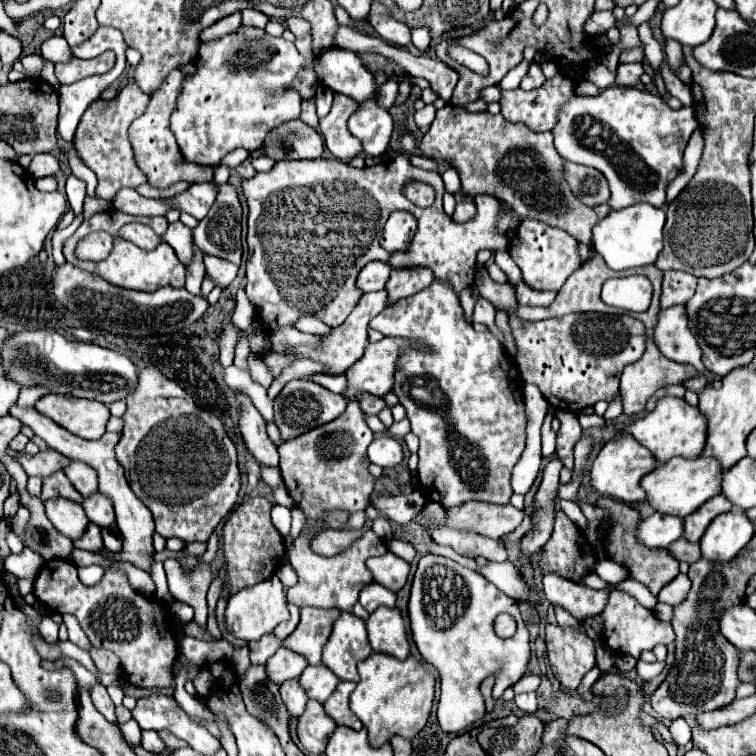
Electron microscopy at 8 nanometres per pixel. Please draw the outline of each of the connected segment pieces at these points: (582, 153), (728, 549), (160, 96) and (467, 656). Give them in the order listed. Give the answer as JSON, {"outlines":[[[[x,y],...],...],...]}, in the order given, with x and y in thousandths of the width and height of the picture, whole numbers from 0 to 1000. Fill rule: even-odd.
{"outlines":[[[[803,115],[790,128],[758,126],[739,149],[731,179],[734,197],[747,213],[787,221],[803,234],[808,276],[827,276],[840,269],[877,274],[882,245],[901,224],[903,200],[922,168],[917,142],[893,147],[856,120]]],[[[964,676],[948,681],[930,708],[927,731],[935,739],[967,742],[996,710],[999,694],[988,687],[985,676]]],[[[237,91],[226,94],[226,99],[216,107],[216,115],[210,115],[210,120],[205,120],[200,126],[200,136],[197,136],[192,152],[179,157],[171,168],[171,187],[176,192],[181,221],[194,231],[197,242],[208,250],[221,250],[237,239],[247,239],[247,242],[279,239],[282,229],[284,229],[282,221],[269,221],[269,218],[258,218],[258,216],[245,213],[237,194],[234,194],[231,179],[224,168],[224,157],[234,142],[234,128],[237,128],[237,120],[239,120],[245,102],[247,99]]],[[[562,734],[554,739],[544,776],[541,816],[557,869],[581,888],[583,922],[578,933],[578,951],[589,970],[612,970],[620,959],[639,951],[642,927],[634,911],[639,898],[647,893],[655,896],[652,922],[657,925],[671,909],[681,906],[697,890],[702,853],[684,795],[657,779],[639,761],[610,750],[599,739],[578,734]],[[660,811],[673,811],[684,819],[684,837],[676,845],[663,845],[652,835],[652,819]]]]}

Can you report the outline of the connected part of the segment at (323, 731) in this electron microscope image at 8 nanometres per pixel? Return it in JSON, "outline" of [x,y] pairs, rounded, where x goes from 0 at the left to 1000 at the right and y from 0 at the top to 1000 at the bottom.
{"outline":[[[409,927],[403,943],[396,948],[393,972],[409,996],[427,996],[443,962],[446,959],[438,948],[433,948],[427,930]]]}

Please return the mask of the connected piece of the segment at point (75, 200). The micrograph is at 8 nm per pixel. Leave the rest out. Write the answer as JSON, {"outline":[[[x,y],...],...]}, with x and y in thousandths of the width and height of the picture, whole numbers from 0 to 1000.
{"outline":[[[91,231],[86,253],[89,253],[89,263],[91,263],[91,271],[99,279],[99,284],[107,282],[110,279],[110,263],[112,263],[112,239],[99,234],[99,231]]]}

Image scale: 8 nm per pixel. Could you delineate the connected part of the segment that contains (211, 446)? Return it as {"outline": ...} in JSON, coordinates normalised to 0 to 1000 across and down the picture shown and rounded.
{"outline":[[[202,483],[184,493],[181,515],[168,522],[168,544],[163,549],[165,567],[160,583],[152,591],[155,607],[165,620],[165,631],[176,652],[194,668],[202,679],[208,705],[221,710],[234,710],[242,718],[274,718],[287,692],[300,684],[313,665],[319,628],[313,620],[313,597],[308,583],[300,578],[295,560],[290,554],[269,554],[261,546],[261,536],[250,533],[250,522],[237,507],[221,501],[213,489]]]}

